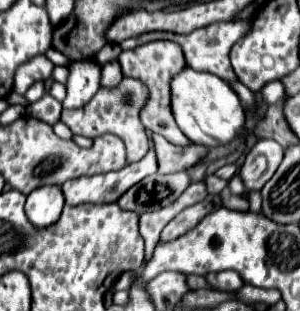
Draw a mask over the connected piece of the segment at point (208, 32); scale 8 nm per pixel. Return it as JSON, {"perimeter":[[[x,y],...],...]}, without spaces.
{"perimeter":[[[252,17],[248,21],[224,21],[224,23],[218,23],[218,25],[208,25],[206,29],[196,29],[194,33],[190,35],[174,35],[174,33],[164,33],[164,31],[152,31],[152,33],[144,33],[140,37],[132,37],[132,39],[126,39],[122,43],[122,49],[134,49],[142,43],[150,43],[150,41],[156,41],[156,39],[168,39],[168,41],[174,41],[178,45],[182,45],[182,53],[186,55],[186,65],[196,69],[196,71],[208,71],[208,73],[214,73],[218,75],[220,79],[224,81],[236,81],[236,75],[230,67],[230,59],[228,59],[228,53],[232,49],[232,45],[250,29],[250,23],[252,23]]]}

